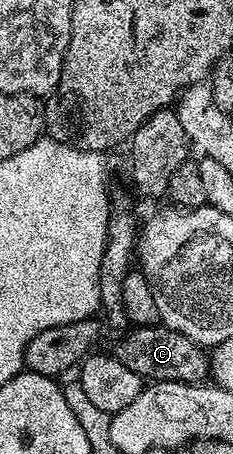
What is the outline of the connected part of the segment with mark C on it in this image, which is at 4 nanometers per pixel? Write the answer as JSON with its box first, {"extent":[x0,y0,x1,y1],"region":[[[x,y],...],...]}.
{"extent":[112,326,210,384],"region":[[[134,326],[119,340],[122,341],[112,348],[112,355],[124,362],[128,370],[136,370],[143,381],[183,380],[185,384],[196,384],[207,379],[210,371],[207,349],[176,330],[165,326]]]}

